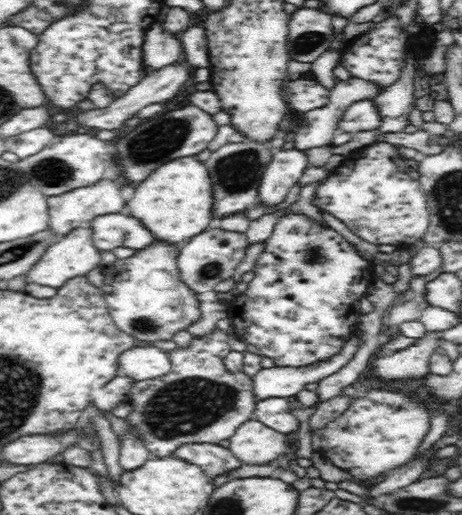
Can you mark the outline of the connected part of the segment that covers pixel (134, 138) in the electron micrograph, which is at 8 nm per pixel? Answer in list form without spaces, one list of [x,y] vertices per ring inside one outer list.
[[[189,104],[167,113],[160,112],[152,118],[141,121],[137,126],[123,132],[114,142],[113,164],[119,171],[113,182],[127,192],[125,179],[129,183],[142,182],[154,169],[165,165],[169,160],[195,156],[208,147],[215,138],[218,126],[212,115],[197,106]]]

